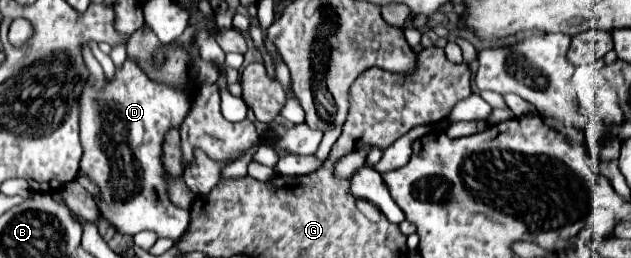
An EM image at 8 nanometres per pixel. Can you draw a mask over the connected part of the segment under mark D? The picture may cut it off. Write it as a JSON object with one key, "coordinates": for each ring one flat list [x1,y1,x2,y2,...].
{"coordinates":[[126,59,122,67,116,67,114,77,106,79,102,89,94,87,92,77,86,81,80,97,80,143,84,149,80,171,98,187,100,195,94,201,100,217,116,231,136,235,148,229,158,237,178,241,188,229,188,211,168,199,168,181,172,177,162,163,162,145,166,133,178,129,186,113,190,113,194,89,200,89,200,85,190,73,180,87,150,81,136,59]]}

